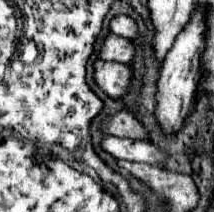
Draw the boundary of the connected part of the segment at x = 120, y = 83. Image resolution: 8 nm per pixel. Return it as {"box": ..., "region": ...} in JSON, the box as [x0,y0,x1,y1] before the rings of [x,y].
{"box":[93,60,131,98],"region":[[[95,60],[93,62],[93,80],[97,86],[111,98],[121,98],[129,90],[129,78],[131,70],[125,64],[119,62],[103,62]]]}

